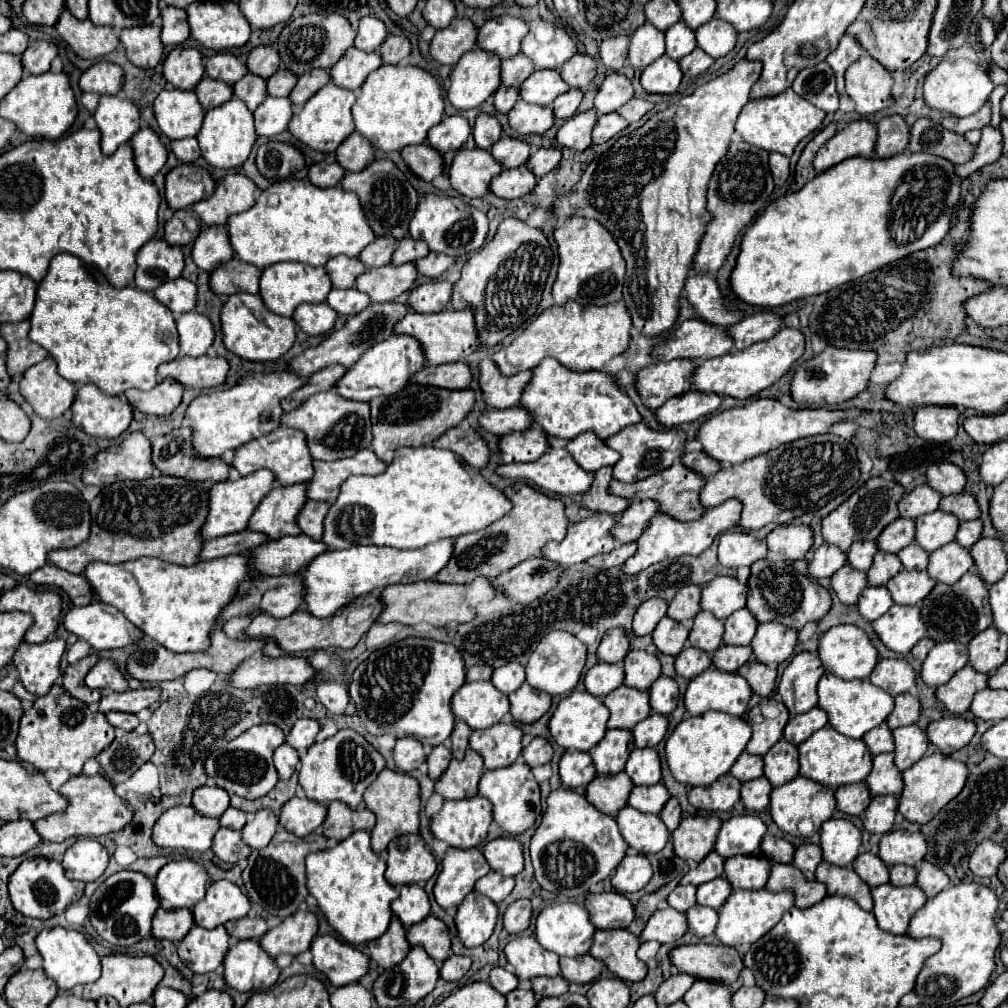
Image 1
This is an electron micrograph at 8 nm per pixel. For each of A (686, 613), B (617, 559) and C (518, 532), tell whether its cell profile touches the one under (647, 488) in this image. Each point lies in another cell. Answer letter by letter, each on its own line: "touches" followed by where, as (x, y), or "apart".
A: apart
B: apart
C: apart

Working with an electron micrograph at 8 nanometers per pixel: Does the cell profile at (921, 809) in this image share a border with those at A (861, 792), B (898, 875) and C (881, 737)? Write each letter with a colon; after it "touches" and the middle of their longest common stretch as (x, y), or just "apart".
A: apart
B: apart
C: apart

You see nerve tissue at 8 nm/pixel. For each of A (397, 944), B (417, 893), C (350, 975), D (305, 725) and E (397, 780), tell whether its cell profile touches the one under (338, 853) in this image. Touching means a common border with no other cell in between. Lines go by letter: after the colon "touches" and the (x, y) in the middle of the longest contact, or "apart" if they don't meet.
A: touches (382, 933)
B: touches (392, 901)
C: touches (348, 942)
D: apart
E: touches (372, 847)

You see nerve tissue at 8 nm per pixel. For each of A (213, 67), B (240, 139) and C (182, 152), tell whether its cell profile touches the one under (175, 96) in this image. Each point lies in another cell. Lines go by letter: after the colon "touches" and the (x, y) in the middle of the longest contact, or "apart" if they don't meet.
A: apart
B: touches (202, 123)
C: touches (183, 138)

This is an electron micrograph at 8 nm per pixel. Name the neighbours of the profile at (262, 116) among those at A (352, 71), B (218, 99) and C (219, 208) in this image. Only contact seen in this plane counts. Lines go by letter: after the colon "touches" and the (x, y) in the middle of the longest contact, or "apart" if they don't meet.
A: apart
B: apart
C: apart

